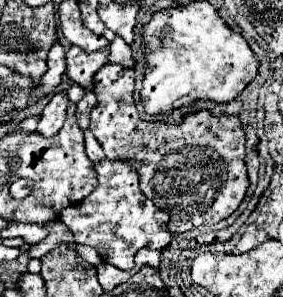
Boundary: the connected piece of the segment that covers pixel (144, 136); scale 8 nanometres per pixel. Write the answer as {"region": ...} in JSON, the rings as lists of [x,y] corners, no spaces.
{"region":[[[105,65],[95,75],[95,95],[97,105],[91,111],[91,133],[97,137],[105,149],[107,159],[123,157],[131,161],[139,173],[139,187],[147,199],[151,199],[159,209],[167,211],[171,221],[171,233],[183,233],[199,225],[213,225],[229,217],[245,197],[249,187],[247,169],[245,169],[245,131],[241,127],[239,115],[213,115],[211,111],[193,111],[183,117],[177,125],[167,125],[163,121],[143,121],[137,117],[137,107],[133,101],[135,71],[119,65]]]}

